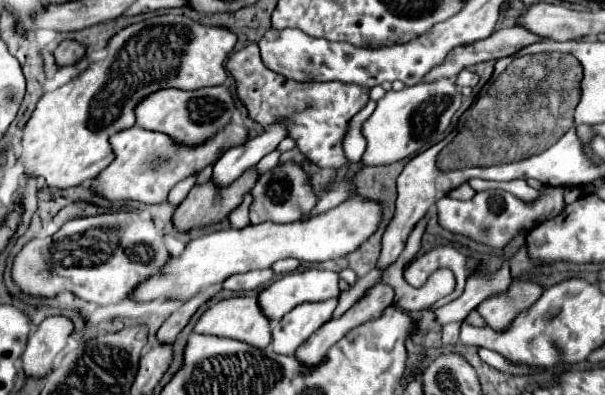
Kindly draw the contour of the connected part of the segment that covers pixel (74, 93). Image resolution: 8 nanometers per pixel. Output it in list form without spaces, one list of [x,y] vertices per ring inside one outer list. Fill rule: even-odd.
[[[154,16],[144,22],[136,22],[120,30],[108,48],[108,56],[100,62],[90,64],[78,78],[68,84],[46,92],[32,112],[32,118],[22,130],[22,152],[18,160],[24,164],[24,172],[30,178],[44,178],[52,188],[70,188],[86,180],[96,178],[112,160],[114,152],[110,150],[108,138],[124,128],[134,126],[134,106],[150,92],[174,86],[180,90],[198,90],[204,86],[224,84],[228,74],[224,72],[224,62],[236,44],[230,30],[202,26],[186,16]]]

